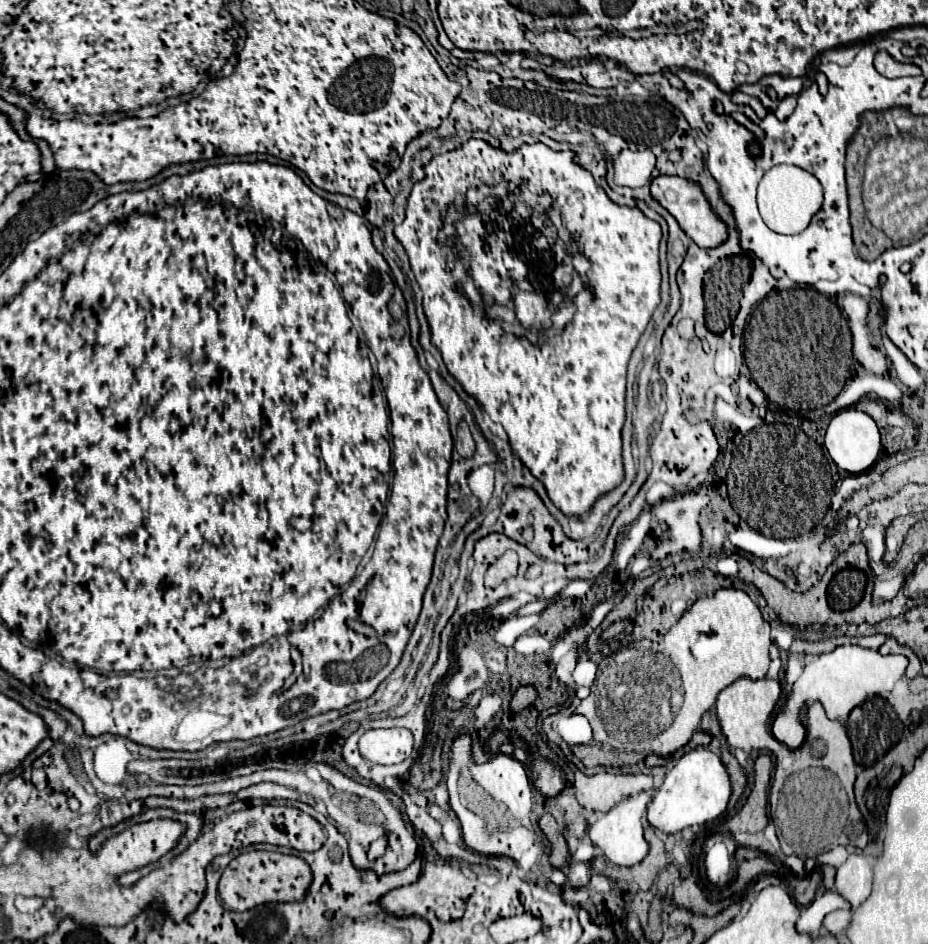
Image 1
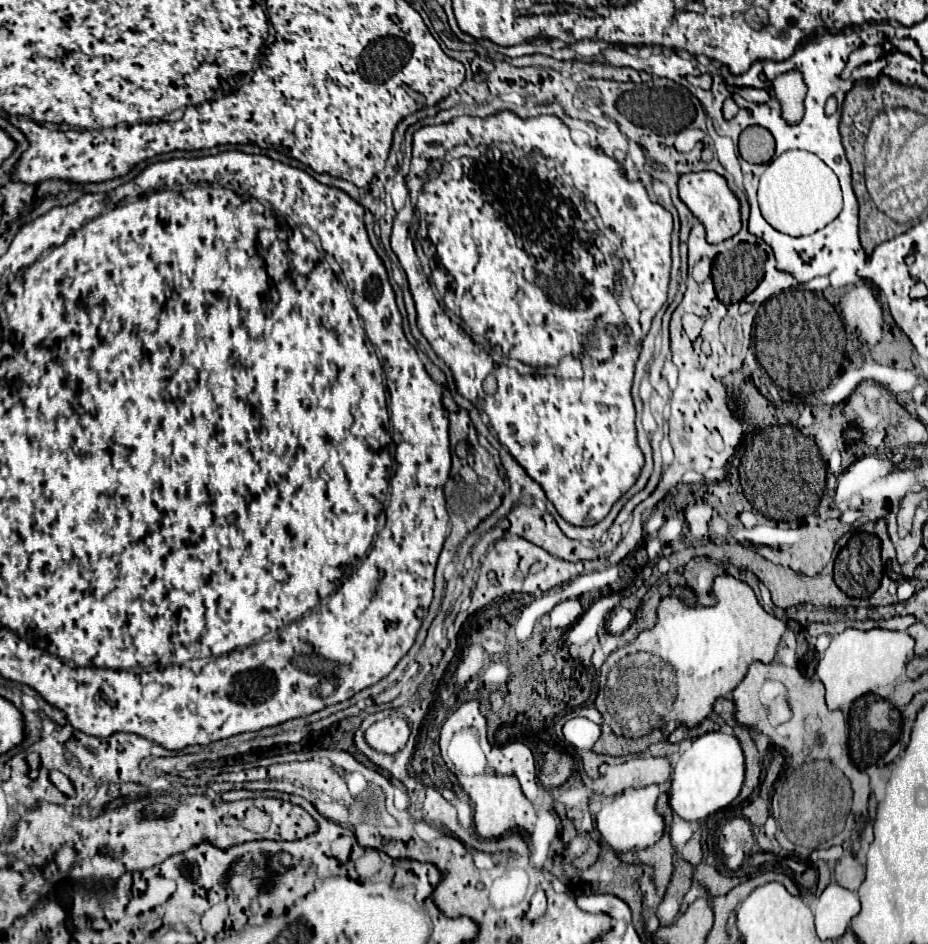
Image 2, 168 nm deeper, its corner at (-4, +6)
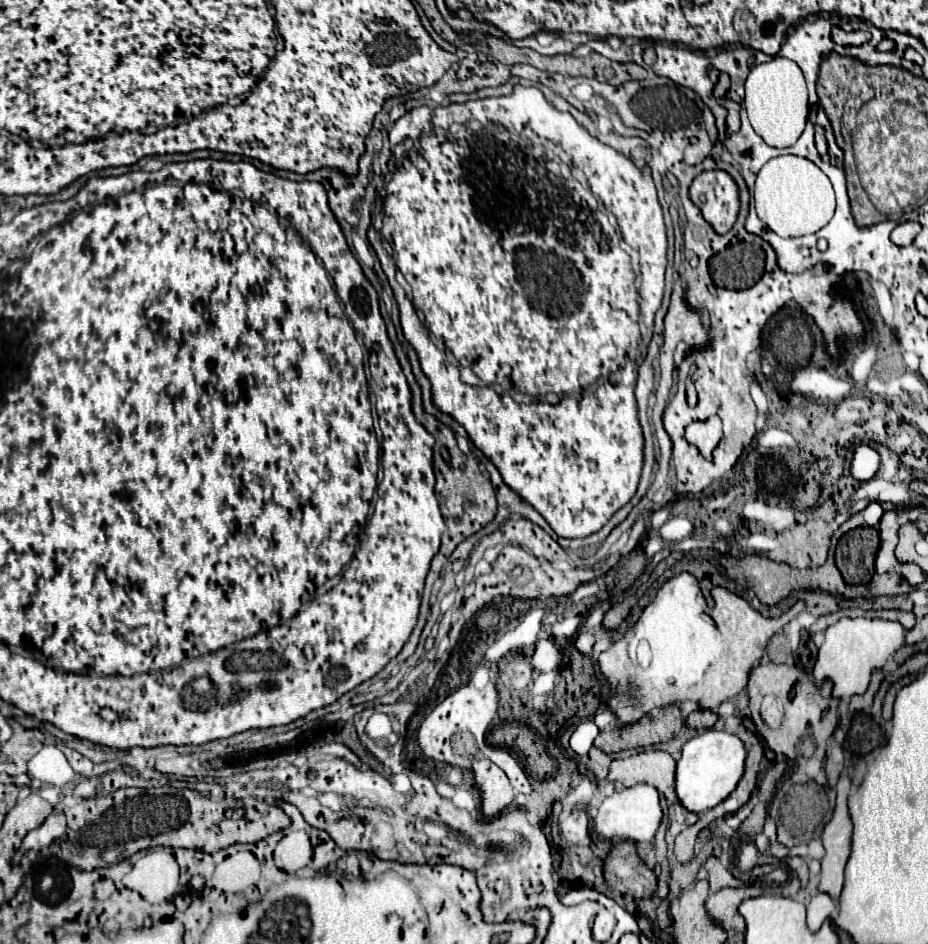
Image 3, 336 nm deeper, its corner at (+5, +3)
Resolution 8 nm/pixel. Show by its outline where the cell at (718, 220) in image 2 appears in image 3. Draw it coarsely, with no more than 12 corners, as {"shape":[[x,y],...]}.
{"shape":[[702,171],[690,199],[714,231],[732,229],[740,211],[736,181]]}

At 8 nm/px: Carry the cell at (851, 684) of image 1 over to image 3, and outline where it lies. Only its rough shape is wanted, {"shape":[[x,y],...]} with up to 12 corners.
{"shape":[[842,617],[814,665],[834,697],[864,693],[904,645],[898,621]]}

